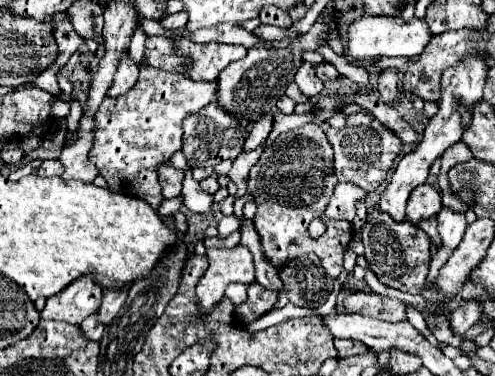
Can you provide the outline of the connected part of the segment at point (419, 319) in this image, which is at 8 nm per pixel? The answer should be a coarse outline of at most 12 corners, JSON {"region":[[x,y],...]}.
{"region":[[409,305],[406,316],[431,344],[437,339],[427,327],[425,317]]}

